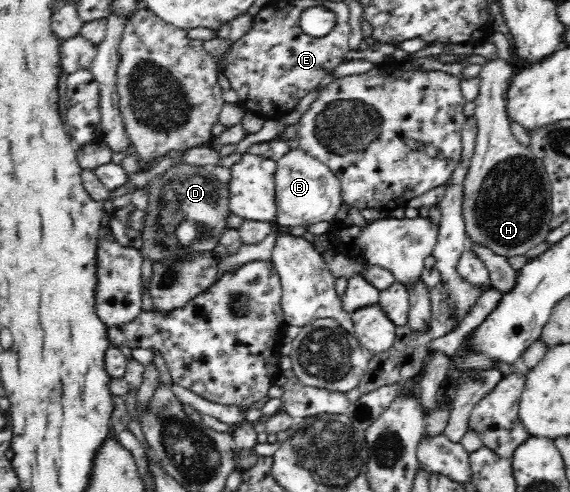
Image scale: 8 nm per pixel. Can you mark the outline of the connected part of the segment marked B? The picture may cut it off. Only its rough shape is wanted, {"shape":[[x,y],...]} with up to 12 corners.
{"shape":[[301,148],[275,164],[274,224],[328,222],[340,180]]}

